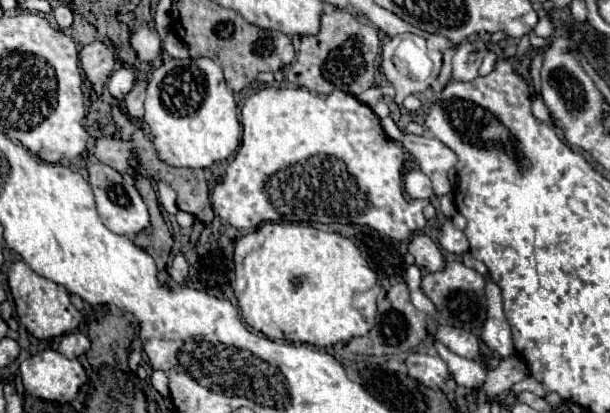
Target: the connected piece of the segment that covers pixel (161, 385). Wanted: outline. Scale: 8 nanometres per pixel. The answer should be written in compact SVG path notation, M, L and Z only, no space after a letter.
M152 371L150 383L152 383L152 387L154 387L162 397L170 397L170 391L168 391L168 377L166 377L162 371Z

